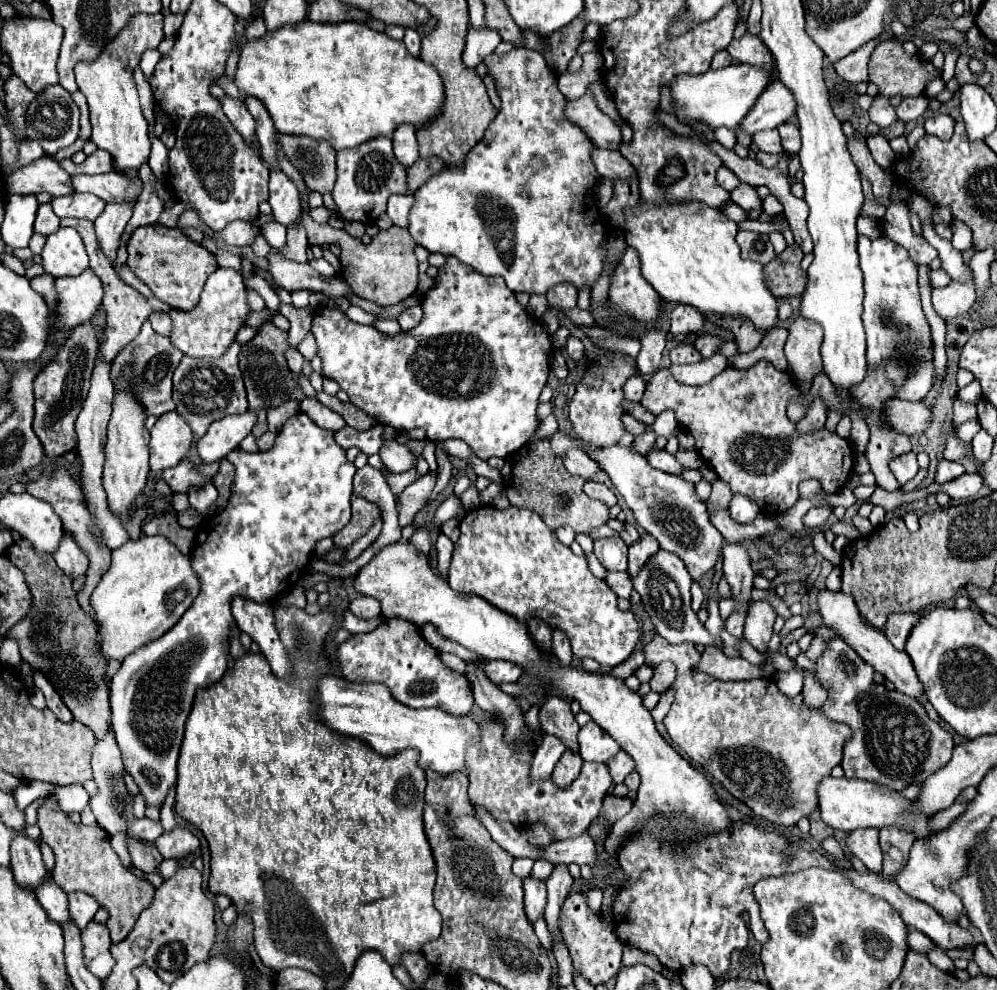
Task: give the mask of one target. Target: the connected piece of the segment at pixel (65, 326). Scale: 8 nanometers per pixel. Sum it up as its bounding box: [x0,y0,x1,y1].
[53,268,103,332]

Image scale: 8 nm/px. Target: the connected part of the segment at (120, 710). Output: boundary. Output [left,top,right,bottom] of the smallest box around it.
[111,412,357,808]

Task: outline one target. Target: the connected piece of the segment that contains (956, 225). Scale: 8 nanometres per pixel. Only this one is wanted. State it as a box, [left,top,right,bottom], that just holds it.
[951,222,971,252]

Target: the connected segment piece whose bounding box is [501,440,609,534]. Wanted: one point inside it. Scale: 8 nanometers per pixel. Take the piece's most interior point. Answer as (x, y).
(534, 478)

